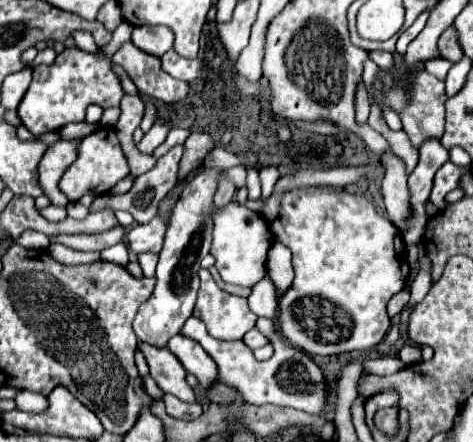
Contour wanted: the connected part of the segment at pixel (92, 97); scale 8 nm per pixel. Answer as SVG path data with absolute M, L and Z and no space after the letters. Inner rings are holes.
M119 24L113 32L113 38L107 46L99 48L99 52L85 52L81 48L69 46L61 54L57 54L55 62L49 66L35 66L33 80L19 104L19 118L27 126L29 132L45 134L59 130L69 122L83 122L85 110L89 104L99 104L101 108L119 106L121 98L125 96L119 76L111 68L111 58L119 50L119 46L131 40L133 26Z

